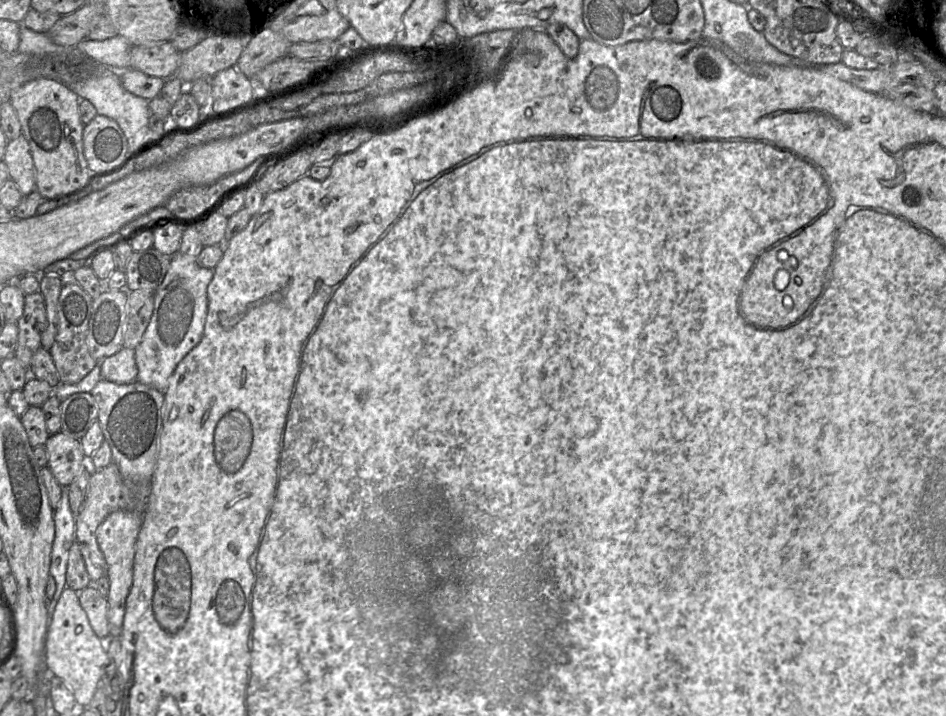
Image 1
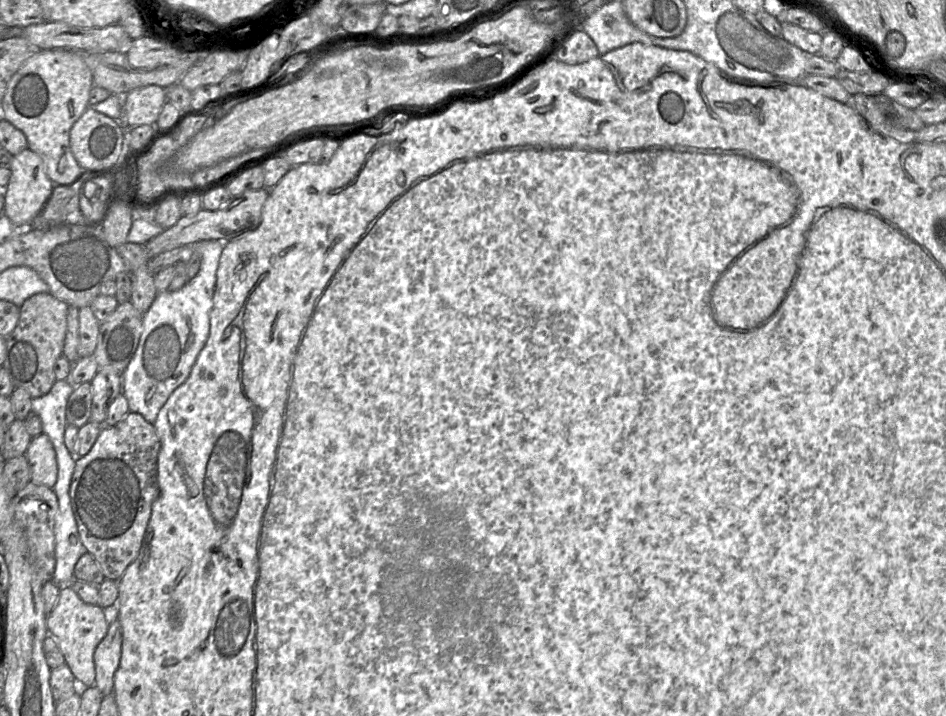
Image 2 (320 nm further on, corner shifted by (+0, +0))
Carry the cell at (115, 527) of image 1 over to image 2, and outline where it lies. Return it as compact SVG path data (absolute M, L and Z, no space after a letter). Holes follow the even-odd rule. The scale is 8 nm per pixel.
M110 615L105 637L94 652L95 686L105 695L113 694L114 677L122 655L122 629L119 620Z

